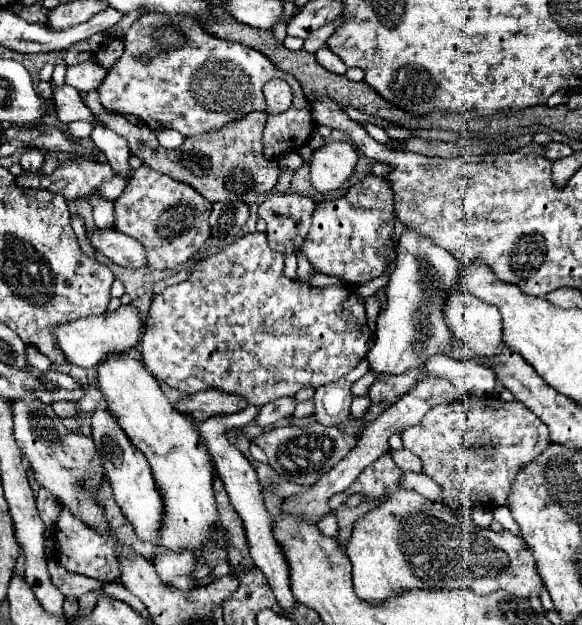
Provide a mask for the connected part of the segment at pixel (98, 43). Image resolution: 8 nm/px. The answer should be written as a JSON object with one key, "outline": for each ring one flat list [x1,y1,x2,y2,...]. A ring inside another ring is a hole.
{"outline":[[102,34,102,36,92,36,84,42,78,42,70,50,66,50,64,60,66,60,66,66,92,60,104,68,110,68,122,56,122,50,124,50,124,44,120,38]]}

